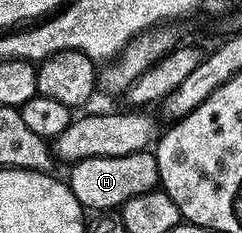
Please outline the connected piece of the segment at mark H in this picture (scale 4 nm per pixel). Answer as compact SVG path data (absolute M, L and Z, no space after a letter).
M151 151L129 155L127 158L85 159L71 167L68 183L72 194L81 202L87 213L107 214L120 210L132 198L155 191L160 185L157 155Z

